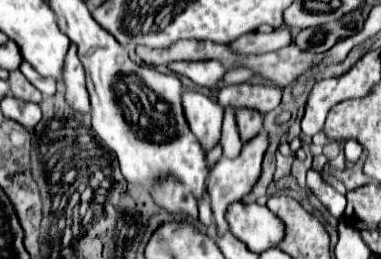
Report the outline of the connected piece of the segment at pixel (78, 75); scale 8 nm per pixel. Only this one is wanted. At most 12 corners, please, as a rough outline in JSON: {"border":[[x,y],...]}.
{"border":[[76,46],[66,52],[62,84],[76,112],[90,112],[84,68]]}

